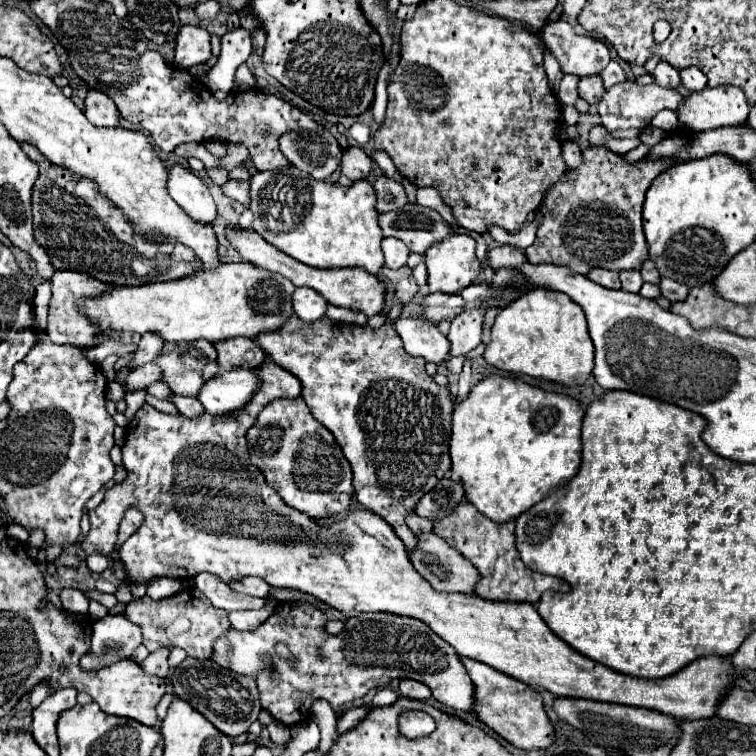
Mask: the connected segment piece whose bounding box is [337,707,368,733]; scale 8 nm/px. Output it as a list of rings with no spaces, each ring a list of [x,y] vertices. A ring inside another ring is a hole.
[[[353,707],[347,710],[341,717],[337,718],[337,727],[341,733],[345,733],[354,728],[358,721],[362,721],[362,717],[368,713],[366,707]]]

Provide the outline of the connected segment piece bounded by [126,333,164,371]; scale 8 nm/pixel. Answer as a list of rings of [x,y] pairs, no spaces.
[[[152,333],[142,335],[142,339],[140,339],[140,343],[132,355],[132,361],[126,365],[126,369],[132,371],[132,369],[138,369],[138,367],[150,363],[158,355],[162,345],[164,345],[164,341],[158,335],[152,335]]]

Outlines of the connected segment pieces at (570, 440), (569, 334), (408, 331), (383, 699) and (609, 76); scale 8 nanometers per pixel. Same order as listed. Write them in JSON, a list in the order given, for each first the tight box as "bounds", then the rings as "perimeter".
[{"bounds":[450,375,584,523],"perimeter":[[[488,375],[454,407],[450,479],[462,483],[466,499],[494,523],[516,519],[576,475],[582,419],[584,411],[572,397],[546,393],[520,379]]]},{"bounds":[484,291,594,387],"perimeter":[[[528,291],[496,315],[492,341],[484,351],[484,359],[502,371],[522,373],[566,387],[582,385],[594,367],[594,345],[588,335],[582,307],[558,291]]]},{"bounds":[396,317,450,365],"perimeter":[[[400,317],[396,321],[396,331],[404,343],[404,349],[410,355],[424,357],[426,361],[432,361],[436,365],[440,365],[448,359],[450,343],[438,331],[438,327],[434,323],[430,323],[428,319],[424,319],[424,317]]]},{"bounds":[372,689,398,707],"perimeter":[[[378,689],[378,693],[374,695],[374,699],[372,699],[372,705],[374,707],[384,707],[384,705],[394,705],[396,703],[396,699],[398,699],[398,695],[392,691],[392,689]]]},{"bounds":[600,61,626,89],"perimeter":[[[610,61],[610,63],[608,63],[608,67],[606,67],[606,69],[602,69],[600,77],[604,79],[604,87],[606,87],[606,89],[608,89],[608,87],[612,87],[612,85],[616,85],[616,83],[626,81],[626,75],[624,75],[622,67],[620,67],[616,61]]]}]

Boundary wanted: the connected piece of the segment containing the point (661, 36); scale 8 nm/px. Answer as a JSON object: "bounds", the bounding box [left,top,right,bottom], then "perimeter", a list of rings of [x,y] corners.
{"bounds":[653,20,671,43],"perimeter":[[[658,20],[654,24],[653,37],[656,43],[663,42],[670,34],[671,26],[664,20]]]}

